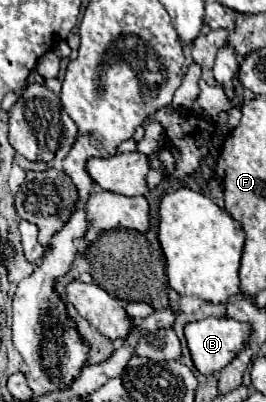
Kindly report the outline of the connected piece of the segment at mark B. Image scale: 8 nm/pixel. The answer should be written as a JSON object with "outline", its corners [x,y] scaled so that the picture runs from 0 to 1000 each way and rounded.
{"outline":[[[782,789],[767,799],[737,799],[737,803],[707,803],[692,813],[692,833],[699,833],[699,853],[729,898],[729,913],[759,928],[759,933],[820,933],[827,918],[842,908],[857,908],[857,898],[872,898],[872,888],[887,888],[887,878],[902,868],[917,868],[917,853],[940,838],[940,813],[925,803],[880,799],[880,794],[812,794],[812,789]]]}

